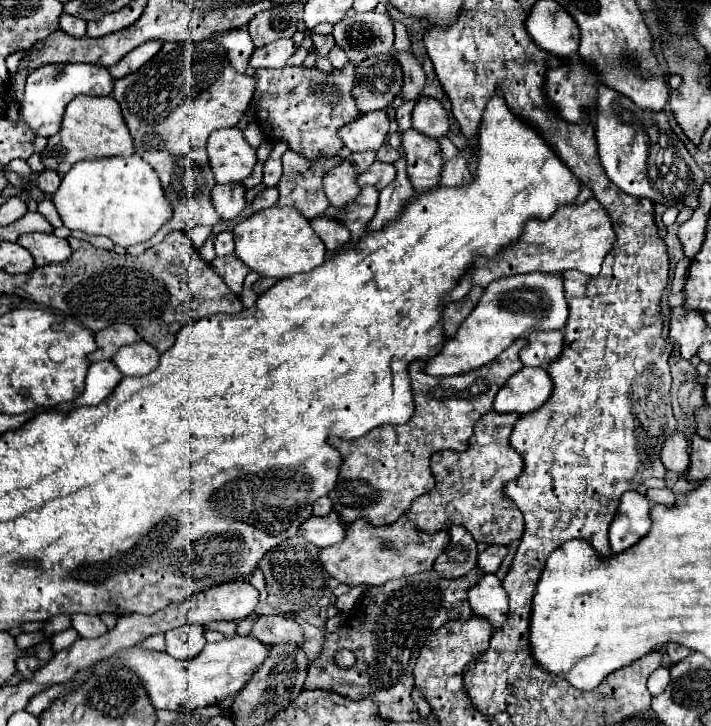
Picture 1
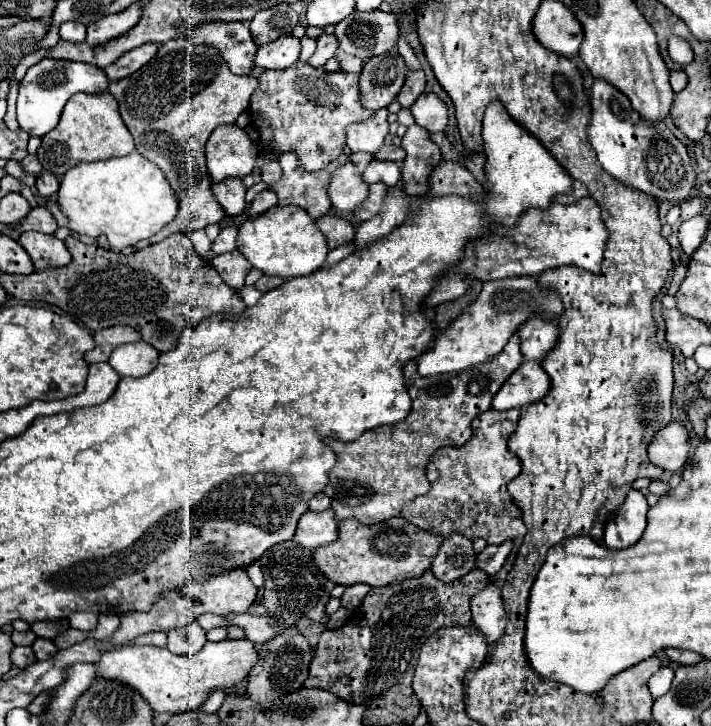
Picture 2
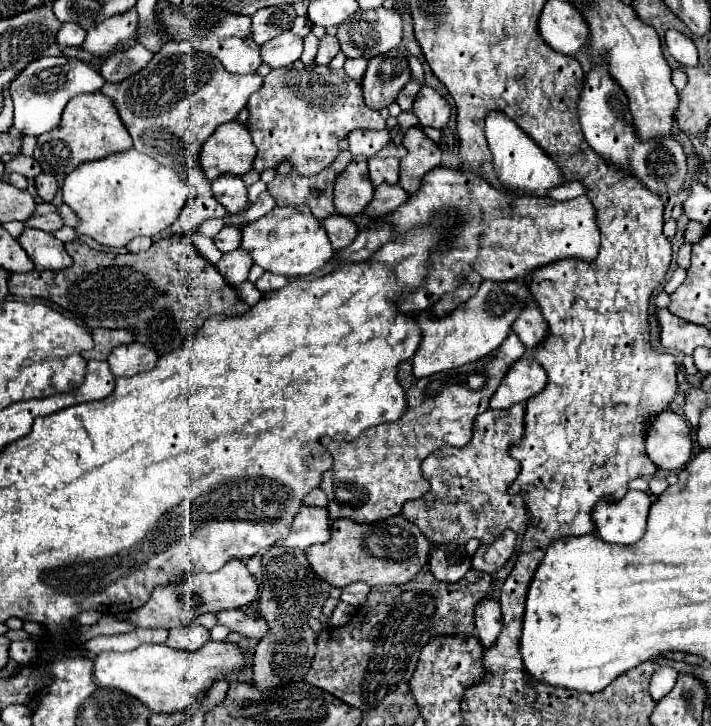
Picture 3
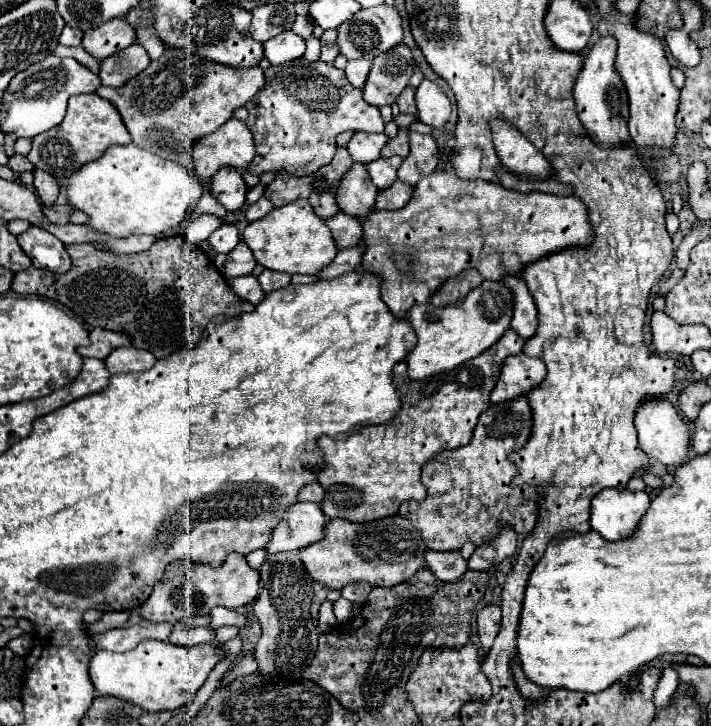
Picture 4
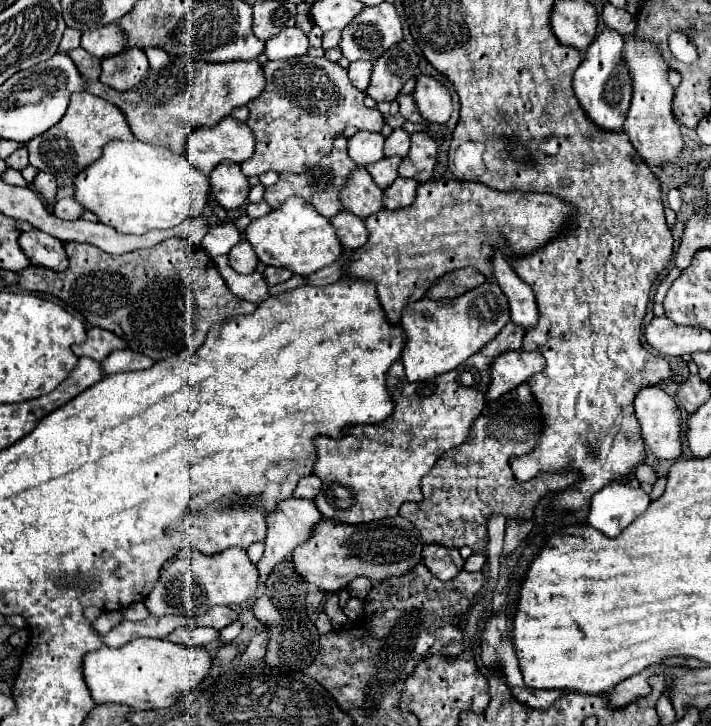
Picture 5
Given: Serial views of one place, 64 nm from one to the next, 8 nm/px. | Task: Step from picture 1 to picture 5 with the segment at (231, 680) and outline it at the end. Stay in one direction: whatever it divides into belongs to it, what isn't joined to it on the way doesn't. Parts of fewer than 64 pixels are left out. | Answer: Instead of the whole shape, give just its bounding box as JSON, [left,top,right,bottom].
[84,638,212,710]

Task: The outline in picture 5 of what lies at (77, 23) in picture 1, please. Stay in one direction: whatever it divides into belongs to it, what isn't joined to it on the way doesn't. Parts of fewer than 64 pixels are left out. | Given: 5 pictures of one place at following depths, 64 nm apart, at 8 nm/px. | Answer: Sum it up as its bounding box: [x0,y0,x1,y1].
[60,28,82,52]

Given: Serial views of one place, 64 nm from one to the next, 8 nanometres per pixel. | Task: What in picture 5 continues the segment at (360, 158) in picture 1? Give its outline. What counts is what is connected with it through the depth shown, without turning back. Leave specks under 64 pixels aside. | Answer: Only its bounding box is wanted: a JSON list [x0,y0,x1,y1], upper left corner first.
[340,166,382,220]

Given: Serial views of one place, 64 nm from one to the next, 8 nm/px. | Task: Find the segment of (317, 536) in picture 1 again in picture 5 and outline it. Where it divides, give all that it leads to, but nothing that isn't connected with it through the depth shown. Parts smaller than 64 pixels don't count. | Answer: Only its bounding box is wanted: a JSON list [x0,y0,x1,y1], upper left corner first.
[256,498,322,584]

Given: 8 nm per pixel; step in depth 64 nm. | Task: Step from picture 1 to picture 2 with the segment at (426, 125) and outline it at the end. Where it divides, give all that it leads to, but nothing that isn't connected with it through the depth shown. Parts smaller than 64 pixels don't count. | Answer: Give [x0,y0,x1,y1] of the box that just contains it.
[412,94,448,132]

